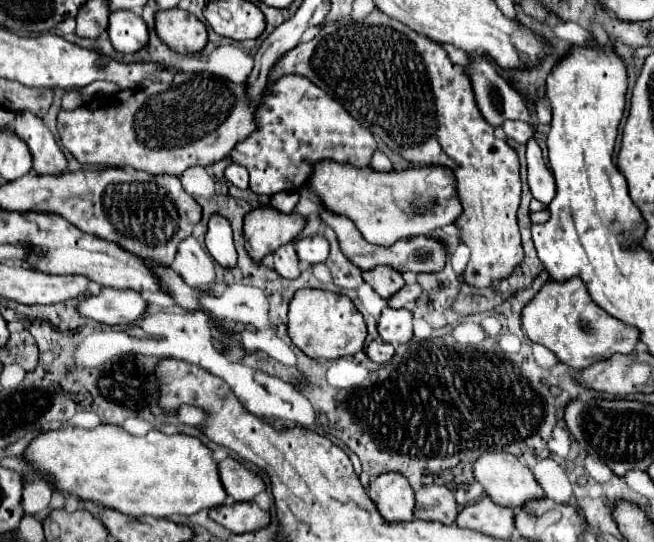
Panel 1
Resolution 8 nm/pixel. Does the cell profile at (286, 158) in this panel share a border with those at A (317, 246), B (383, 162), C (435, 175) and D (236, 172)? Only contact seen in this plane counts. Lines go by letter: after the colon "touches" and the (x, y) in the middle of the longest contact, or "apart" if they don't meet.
A: apart
B: touches (372, 156)
C: touches (336, 161)
D: touches (246, 169)

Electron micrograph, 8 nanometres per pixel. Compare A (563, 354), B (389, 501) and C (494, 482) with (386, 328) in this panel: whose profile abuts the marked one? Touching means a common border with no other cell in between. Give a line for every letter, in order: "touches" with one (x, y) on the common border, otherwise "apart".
A: apart
B: apart
C: apart

